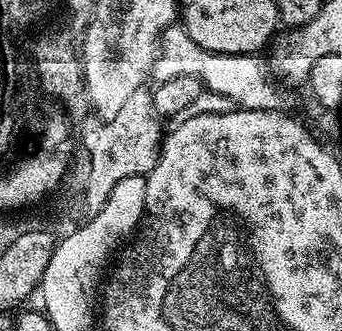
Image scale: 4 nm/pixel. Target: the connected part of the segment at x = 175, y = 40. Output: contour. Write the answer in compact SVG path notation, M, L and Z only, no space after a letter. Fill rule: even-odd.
M171 27L159 42L159 55L153 61L151 77L154 82L160 83L179 79L180 76L197 77L208 92L229 97L234 106L243 109L281 111L286 108L285 97L281 94L282 86L271 80L266 62L260 56L212 53L199 47L180 28Z

